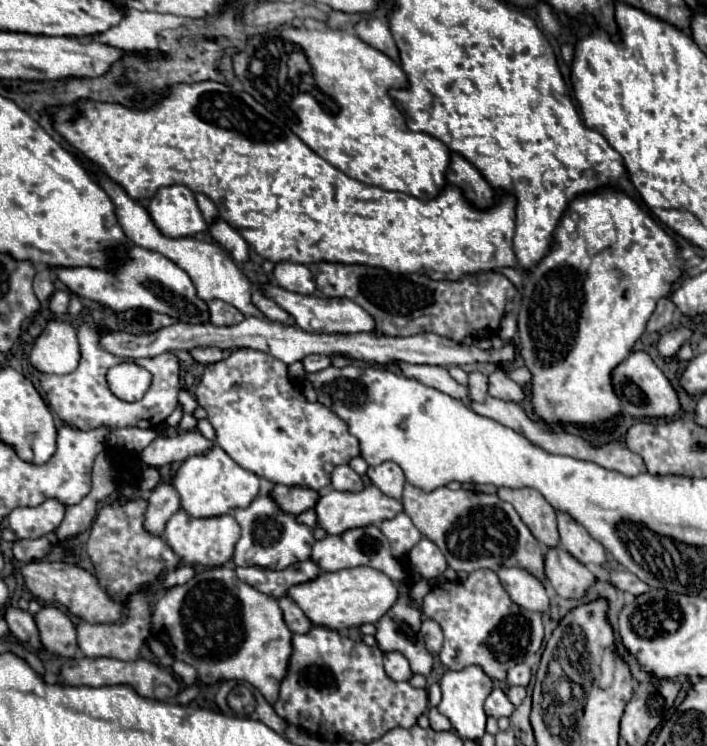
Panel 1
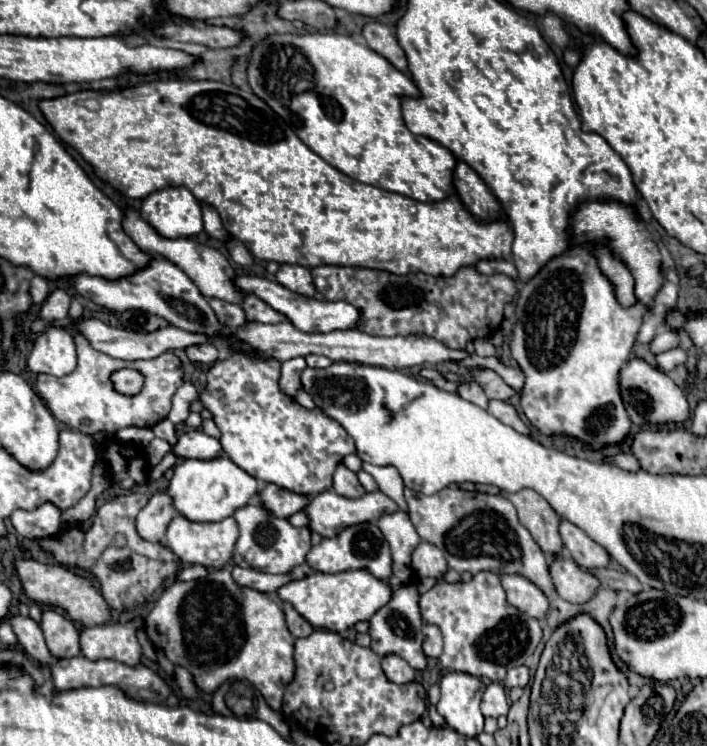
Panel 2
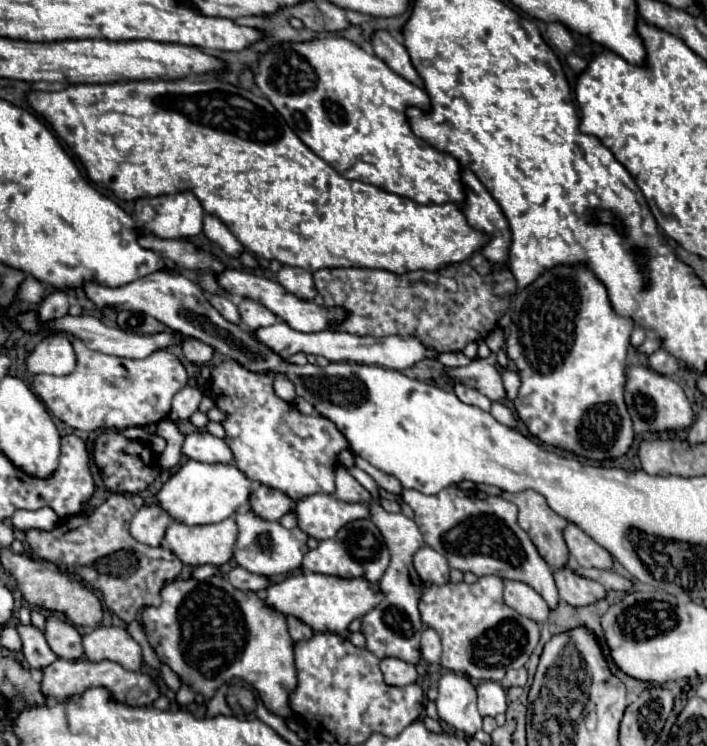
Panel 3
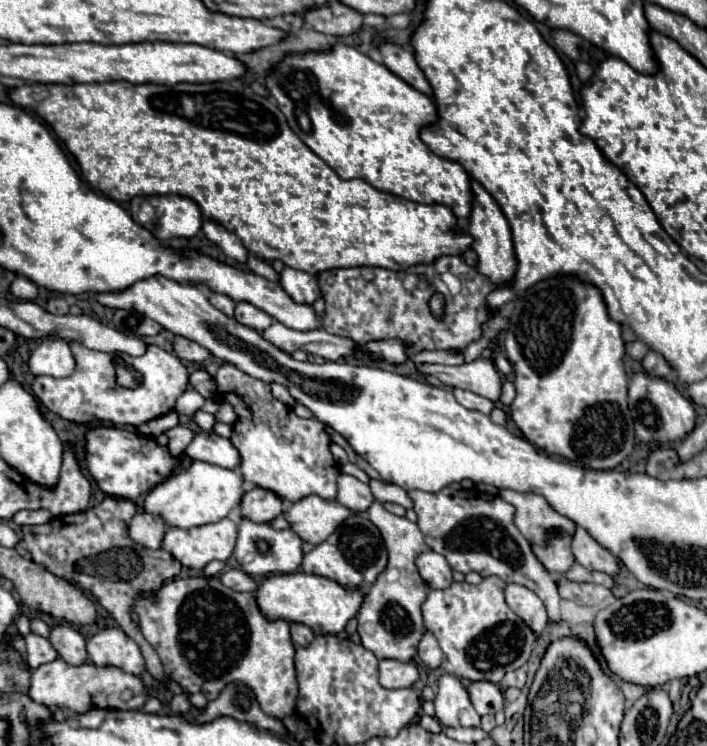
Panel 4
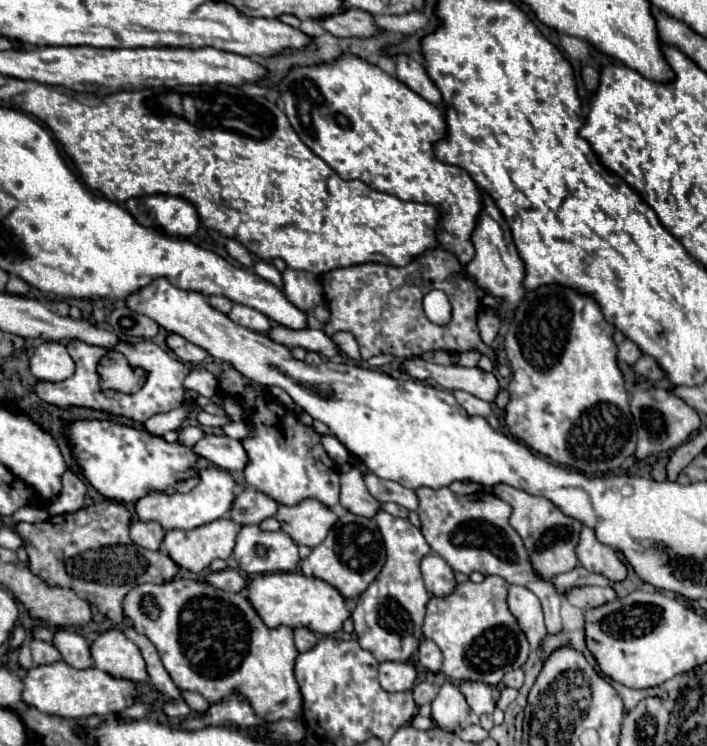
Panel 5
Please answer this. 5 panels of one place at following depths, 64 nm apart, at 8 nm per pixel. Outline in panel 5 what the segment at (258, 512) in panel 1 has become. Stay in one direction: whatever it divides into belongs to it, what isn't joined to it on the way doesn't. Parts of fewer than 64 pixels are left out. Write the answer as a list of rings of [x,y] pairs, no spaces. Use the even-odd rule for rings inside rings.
[[[244,524],[234,548],[234,558],[246,574],[294,572],[300,564],[298,544],[282,530],[268,532],[260,526]]]

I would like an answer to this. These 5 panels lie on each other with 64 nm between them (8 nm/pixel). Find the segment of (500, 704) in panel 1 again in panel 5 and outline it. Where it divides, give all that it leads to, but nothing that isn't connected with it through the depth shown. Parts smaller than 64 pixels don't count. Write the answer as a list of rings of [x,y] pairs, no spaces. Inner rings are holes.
[[[460,682],[460,690],[466,696],[468,706],[480,714],[492,714],[496,710],[496,692],[484,682]]]

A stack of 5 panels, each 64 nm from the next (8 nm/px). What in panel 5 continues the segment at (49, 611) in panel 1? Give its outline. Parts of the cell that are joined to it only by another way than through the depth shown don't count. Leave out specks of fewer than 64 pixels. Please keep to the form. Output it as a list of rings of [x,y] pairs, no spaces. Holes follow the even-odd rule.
[[[58,630],[54,634],[52,644],[58,648],[58,652],[62,654],[62,660],[74,668],[90,668],[92,666],[92,658],[90,658],[90,650],[88,650],[88,642],[70,630]]]

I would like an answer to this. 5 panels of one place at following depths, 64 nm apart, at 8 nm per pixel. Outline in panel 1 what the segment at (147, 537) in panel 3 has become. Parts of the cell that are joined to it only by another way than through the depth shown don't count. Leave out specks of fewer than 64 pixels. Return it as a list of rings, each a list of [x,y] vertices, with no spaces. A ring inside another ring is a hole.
[[[168,482],[158,484],[158,488],[154,488],[148,498],[148,510],[146,510],[146,520],[144,520],[146,530],[160,536],[164,532],[166,520],[178,510],[180,510],[178,490]]]

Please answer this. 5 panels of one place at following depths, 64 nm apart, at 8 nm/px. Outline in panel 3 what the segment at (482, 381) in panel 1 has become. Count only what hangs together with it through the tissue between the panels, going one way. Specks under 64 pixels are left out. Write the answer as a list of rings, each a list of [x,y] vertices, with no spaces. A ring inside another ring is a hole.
[[[454,384],[454,392],[456,392],[456,396],[462,400],[462,402],[466,402],[466,404],[472,404],[472,406],[478,406],[478,408],[482,408],[482,410],[490,410],[490,400],[484,396],[484,394],[480,394],[478,390],[474,390],[474,388],[468,388],[468,386],[464,386],[464,384]]]

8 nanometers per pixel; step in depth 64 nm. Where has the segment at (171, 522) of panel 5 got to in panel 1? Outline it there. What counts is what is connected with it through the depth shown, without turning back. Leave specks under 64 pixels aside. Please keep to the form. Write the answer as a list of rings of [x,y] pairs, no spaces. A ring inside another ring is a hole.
[[[214,446],[212,450],[204,454],[194,454],[182,462],[174,478],[174,488],[180,494],[182,508],[190,516],[206,518],[228,514],[234,508],[250,506],[252,500],[258,496],[260,478],[254,472],[238,466],[220,446]]]

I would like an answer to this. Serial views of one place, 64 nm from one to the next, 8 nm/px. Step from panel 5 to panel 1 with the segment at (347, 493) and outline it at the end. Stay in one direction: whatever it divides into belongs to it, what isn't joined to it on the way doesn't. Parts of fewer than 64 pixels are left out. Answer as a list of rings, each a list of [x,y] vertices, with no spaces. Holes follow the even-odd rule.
[[[336,466],[332,472],[332,486],[336,490],[362,490],[364,482],[350,466]]]

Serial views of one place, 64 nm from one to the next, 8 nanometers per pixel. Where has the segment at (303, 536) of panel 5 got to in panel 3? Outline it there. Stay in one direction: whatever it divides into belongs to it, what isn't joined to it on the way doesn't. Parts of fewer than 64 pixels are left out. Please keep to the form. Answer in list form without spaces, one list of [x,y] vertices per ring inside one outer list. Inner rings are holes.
[[[314,494],[302,498],[296,506],[298,528],[316,540],[334,538],[348,522],[370,518],[370,502],[344,502],[332,494]]]

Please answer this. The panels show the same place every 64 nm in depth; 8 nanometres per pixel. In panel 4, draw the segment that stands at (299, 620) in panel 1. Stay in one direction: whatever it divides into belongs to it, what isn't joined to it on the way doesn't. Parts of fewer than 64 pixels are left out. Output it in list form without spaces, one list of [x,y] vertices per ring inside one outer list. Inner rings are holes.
[[[290,622],[290,634],[292,634],[294,644],[298,644],[298,646],[306,646],[306,644],[310,644],[312,638],[314,638],[314,632],[312,632],[308,626],[296,624],[296,622]]]

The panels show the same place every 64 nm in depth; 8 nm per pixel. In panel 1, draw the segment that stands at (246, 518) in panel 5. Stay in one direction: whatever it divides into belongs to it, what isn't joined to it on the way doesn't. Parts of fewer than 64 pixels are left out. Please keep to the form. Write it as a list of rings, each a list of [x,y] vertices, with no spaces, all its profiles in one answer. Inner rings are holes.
[[[276,484],[270,494],[274,494],[274,498],[278,498],[278,506],[282,506],[282,510],[290,510],[290,514],[302,514],[308,508],[314,508],[320,498],[320,492],[312,488],[284,484]]]

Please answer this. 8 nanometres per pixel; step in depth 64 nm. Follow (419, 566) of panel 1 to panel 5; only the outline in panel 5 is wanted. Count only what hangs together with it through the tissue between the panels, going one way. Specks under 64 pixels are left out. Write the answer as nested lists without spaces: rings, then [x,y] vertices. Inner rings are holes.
[[[438,554],[424,556],[420,562],[420,568],[422,568],[424,584],[430,594],[442,596],[442,594],[450,594],[450,590],[454,590],[454,586],[456,586],[454,572]]]

